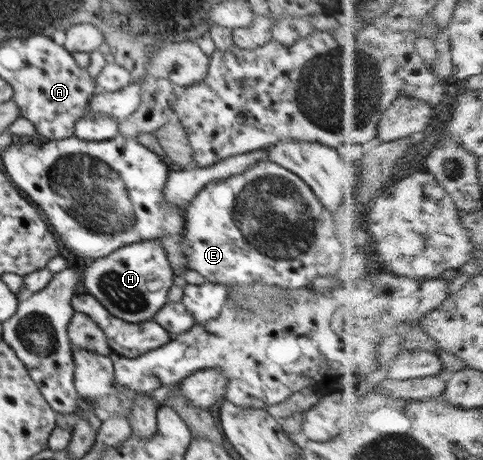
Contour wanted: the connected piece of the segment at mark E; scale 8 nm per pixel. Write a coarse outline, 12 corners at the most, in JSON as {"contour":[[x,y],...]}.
{"contour":[[276,162],[186,208],[187,268],[283,289],[335,281],[334,215]]}

